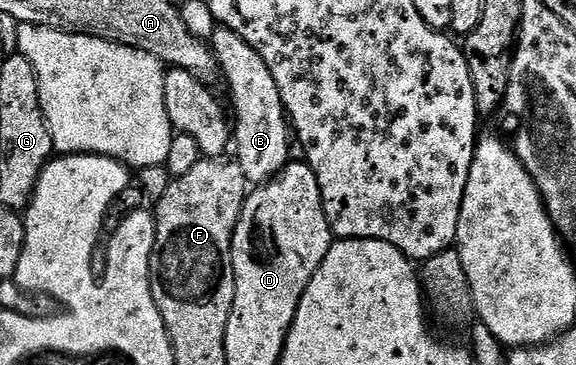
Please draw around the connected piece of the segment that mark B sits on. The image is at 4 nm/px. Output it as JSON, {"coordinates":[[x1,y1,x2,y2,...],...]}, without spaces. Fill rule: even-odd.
{"coordinates":[[216,27,209,47,215,53,225,84,227,80,231,104,239,119,233,124,234,159,241,166,248,182,255,186,266,184,289,163,290,156,287,155,291,152,291,144,293,148,293,140,289,135,289,117,283,109,277,82,273,82,273,74,269,74,269,66,265,66,261,54,257,54,257,50,253,50,245,38,233,34,228,28]]}

